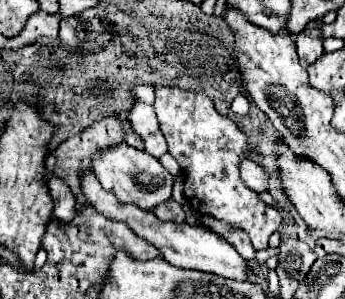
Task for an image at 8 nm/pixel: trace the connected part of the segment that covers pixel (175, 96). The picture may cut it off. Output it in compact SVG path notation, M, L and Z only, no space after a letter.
M155 86L155 104L153 106L155 106L155 112L159 116L159 124L163 128L163 134L165 134L167 146L169 146L169 154L181 166L183 180L185 180L183 192L185 192L191 208L199 214L209 214L209 216L215 216L215 218L225 220L229 224L241 226L251 236L253 246L257 250L265 250L269 246L269 236L279 228L279 224L283 222L283 216L277 208L267 206L255 190L247 188L239 176L241 160L249 158L247 136L239 130L239 126L233 120L229 120L227 116L217 112L215 104L205 94L181 90L175 86Z

